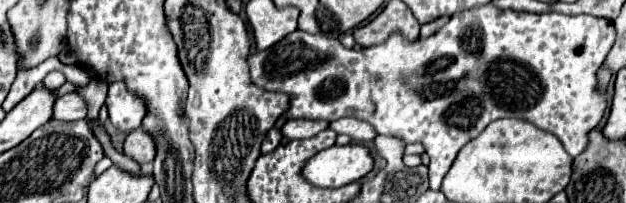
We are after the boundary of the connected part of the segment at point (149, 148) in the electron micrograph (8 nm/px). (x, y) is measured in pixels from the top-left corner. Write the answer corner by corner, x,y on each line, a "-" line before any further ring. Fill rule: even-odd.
139,128
139,130
131,132
131,134
127,134
123,154
133,158
137,164
153,162
153,158
155,158
155,144
153,144
151,136

